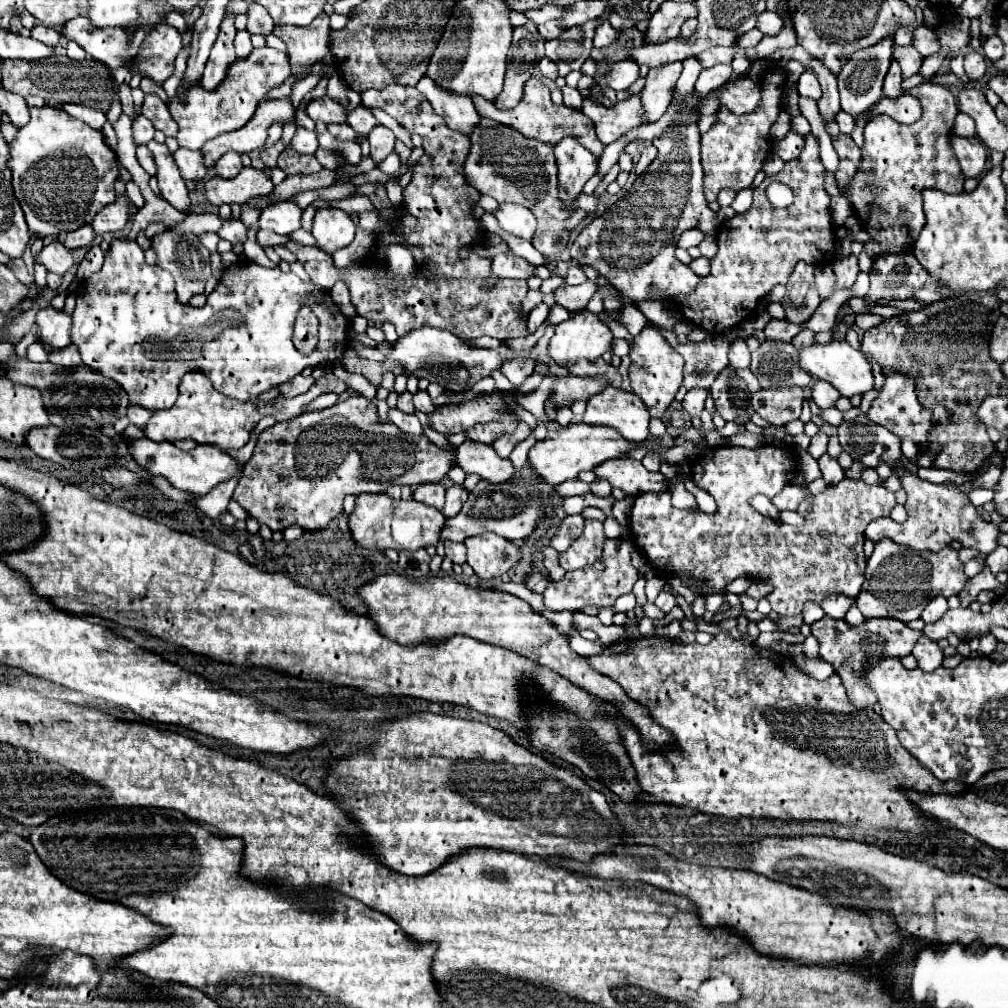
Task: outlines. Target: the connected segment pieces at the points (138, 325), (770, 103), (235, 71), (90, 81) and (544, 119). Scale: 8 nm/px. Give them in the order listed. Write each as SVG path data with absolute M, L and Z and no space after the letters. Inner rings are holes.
M115 239L109 251L105 253L103 269L91 275L79 289L71 335L87 367L103 373L105 377L115 379L127 391L131 403L139 403L149 411L157 411L173 407L179 395L177 387L183 375L189 371L199 369L209 377L209 381L213 383L213 387L217 387L219 393L231 399L251 401L257 399L261 393L269 391L271 387L287 383L307 367L339 363L343 359L345 349L349 347L349 325L351 325L349 319L339 311L329 291L321 289L315 283L301 281L291 271L281 271L279 267L267 269L251 261L237 261L235 265L225 269L219 285L207 297L203 309L181 305L175 297L173 275L155 265L153 267L147 265L143 249L137 243ZM303 305L319 309L319 321L321 321L319 349L309 357L301 357L301 353L291 343L295 315ZM177 353L187 353L187 361L177 361L175 357Z
M777 67L777 70L767 70L763 77L762 104L757 111L749 115L733 115L731 111L725 111L725 107L721 107L717 111L717 123L701 137L701 163L705 171L707 201L717 201L719 191L725 187L731 187L735 191L747 189L771 153L769 129L781 113L781 99L787 78L781 67Z
M265 47L265 49L255 49L249 59L239 59L235 65L231 65L227 73L227 81L217 91L203 91L199 85L195 85L185 93L185 103L179 103L179 99L175 97L169 103L169 111L179 125L179 135L177 135L179 147L199 149L203 145L201 141L209 141L221 133L243 127L253 117L257 103L273 87L281 85L289 75L291 69L287 55Z
M51 57L41 61L23 61L23 59L3 61L1 85L3 89L13 91L21 97L39 95L45 101L53 99L55 103L79 103L99 111L107 111L111 105L111 97L117 93L115 83L111 79L101 79L93 67L85 67L73 61L53 61Z
M535 77L529 79L529 83L525 85L523 99L511 111L501 111L501 109L497 109L493 103L489 103L485 99L473 99L473 103L475 103L475 109L477 109L477 113L481 117L487 117L487 119L493 119L493 121L497 121L501 125L507 125L507 127L519 131L523 137L537 139L537 141L543 141L543 143L549 143L549 145L557 145L563 137L577 137L579 143L587 151L591 151L595 155L595 159L601 159L601 155L603 155L605 145L597 139L591 119L581 115L581 111L577 111L577 109L569 109L565 105L555 105L551 101L551 91Z

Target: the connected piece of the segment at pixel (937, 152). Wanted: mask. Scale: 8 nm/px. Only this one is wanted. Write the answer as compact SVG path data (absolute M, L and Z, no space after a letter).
M923 83L917 87L907 89L908 93L916 96L923 105L923 115L913 125L903 125L887 115L881 115L877 119L871 119L865 125L865 143L861 147L861 165L853 179L849 181L845 189L845 197L853 205L857 217L861 219L863 229L869 233L869 241L865 243L865 251L871 259L877 259L881 255L889 253L909 253L913 249L913 243L917 241L921 229L925 227L925 213L921 203L921 191L923 189L939 189L945 193L961 193L963 191L963 171L957 163L957 157L949 145L949 135L953 131L953 121L957 117L957 101L953 93L937 83Z

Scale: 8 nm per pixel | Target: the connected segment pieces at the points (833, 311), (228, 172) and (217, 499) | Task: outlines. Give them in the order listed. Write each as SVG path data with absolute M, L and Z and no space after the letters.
M851 289L849 291L835 291L831 297L827 297L821 307L817 309L817 315L813 315L811 319L811 331L831 331L835 325L835 317L841 309L841 305L847 301Z
M225 153L219 161L217 161L217 175L219 177L225 177L225 179L231 179L235 177L239 171L243 169L243 163L241 163L241 155L237 153Z
M233 475L233 477L229 477L229 481L219 483L219 487L215 487L211 493L207 493L203 497L195 495L195 499L193 499L195 507L199 507L207 517L217 519L227 509L227 503L229 503L237 483L239 483L239 475Z

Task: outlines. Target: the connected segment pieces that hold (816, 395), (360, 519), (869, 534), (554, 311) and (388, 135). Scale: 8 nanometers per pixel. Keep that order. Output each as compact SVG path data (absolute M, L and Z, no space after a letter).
M815 381L813 391L811 391L811 399L821 407L821 409L829 409L835 405L835 401L839 399L837 391L833 391L833 387L829 387L829 383L825 381Z
M357 495L355 509L349 515L349 529L353 541L367 549L397 549L397 551L417 551L421 547L437 545L441 537L441 529L445 527L445 515L435 507L425 507L415 499L395 501L389 495Z
M903 469L899 473L899 481L905 487L907 497L909 497L907 499L909 519L905 523L895 523L889 517L875 519L865 529L867 539L877 543L877 541L889 537L897 545L909 545L909 547L919 549L919 551L941 551L943 547L947 547L947 543L951 539L959 539L963 547L973 547L979 553L989 553L997 547L999 529L993 523L985 523L977 515L975 507L971 505L971 501L965 493L961 493L957 489L947 489L943 485L933 485L929 481L923 481L907 469Z
M553 305L553 307L551 307L551 311L549 311L549 317L547 317L545 325L557 325L557 323L565 321L567 317L569 317L569 313L567 313L567 311L563 311L563 307Z
M377 125L371 131L371 159L377 165L383 161L395 147L395 135L391 129Z

